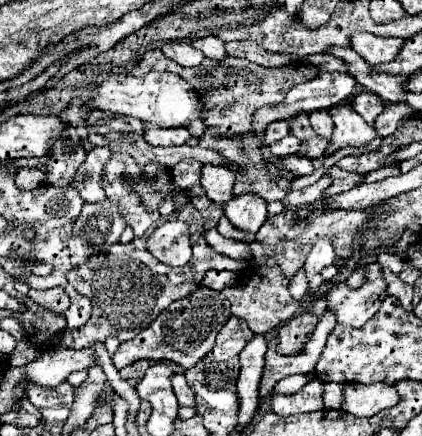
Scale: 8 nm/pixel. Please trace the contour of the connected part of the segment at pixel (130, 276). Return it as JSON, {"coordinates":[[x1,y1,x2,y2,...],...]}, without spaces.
{"coordinates":[[186,204,182,212,176,212,172,218,186,220,192,230,196,226,196,250,186,266,172,268,156,260,146,250,146,238,134,238,130,244,114,244,104,254,94,256,84,266,72,268,68,272,70,284,92,302,92,316,80,328,74,330,74,348,92,348,98,342,106,342,108,336,116,336,120,342,130,342,138,332,146,330,158,314,168,308,172,302,190,296,206,276,210,268,216,270,232,270,236,274,248,272,246,260,232,260,226,256,214,254,212,248,206,248,202,240,202,216,194,208,194,204]]}

